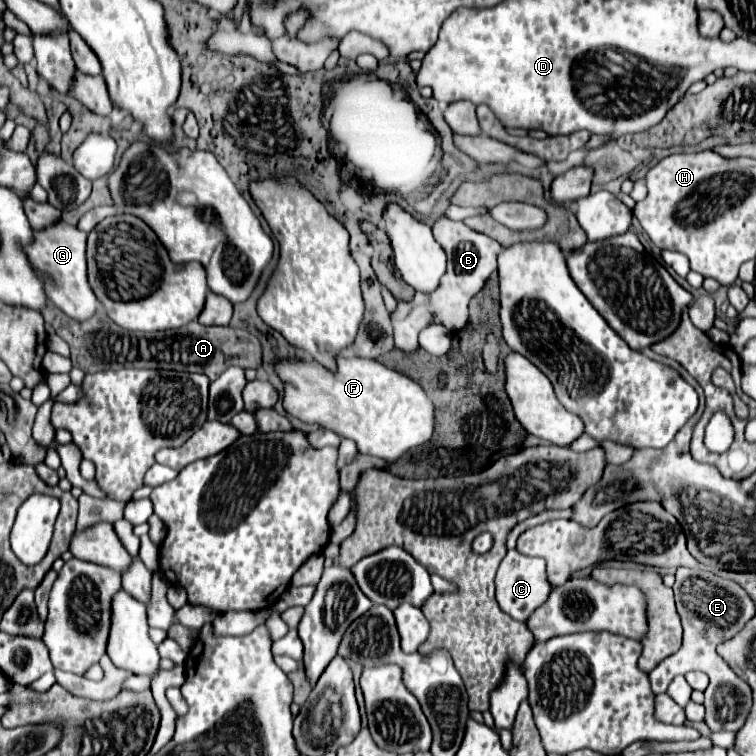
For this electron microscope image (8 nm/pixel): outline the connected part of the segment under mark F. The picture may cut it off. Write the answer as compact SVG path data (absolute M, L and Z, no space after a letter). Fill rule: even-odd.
M338 356L338 372L330 372L322 364L306 364L304 360L280 360L276 362L276 370L284 382L284 408L288 414L308 424L316 422L324 428L332 428L338 436L354 440L362 454L376 456L386 462L398 462L410 448L422 446L434 436L434 404L422 386L376 360Z

